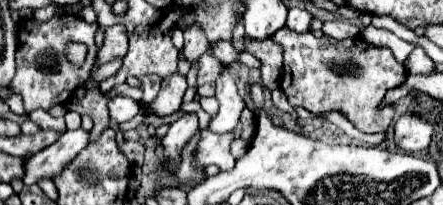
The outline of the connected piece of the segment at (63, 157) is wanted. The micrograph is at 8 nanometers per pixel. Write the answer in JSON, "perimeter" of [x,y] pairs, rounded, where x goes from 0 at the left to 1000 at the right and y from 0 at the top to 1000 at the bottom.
{"perimeter":[[[151,634],[124,702],[97,722],[56,790],[56,898],[70,907],[102,868],[129,868],[138,829],[169,780],[169,751],[196,712],[196,693],[201,654],[192,634]]]}

